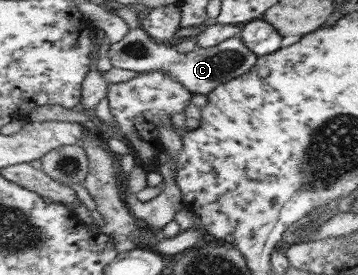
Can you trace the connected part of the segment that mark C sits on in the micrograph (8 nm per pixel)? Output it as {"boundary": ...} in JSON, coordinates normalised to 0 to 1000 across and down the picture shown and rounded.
{"boundary":[[[397,98],[363,109],[341,145],[313,156],[299,185],[302,215],[318,244],[385,262],[458,262],[469,265],[539,338],[581,342],[609,309],[637,302],[682,265],[693,265],[723,211],[673,131],[642,135],[584,175],[547,175],[531,189],[503,189],[486,153],[444,153],[419,131]]]}

